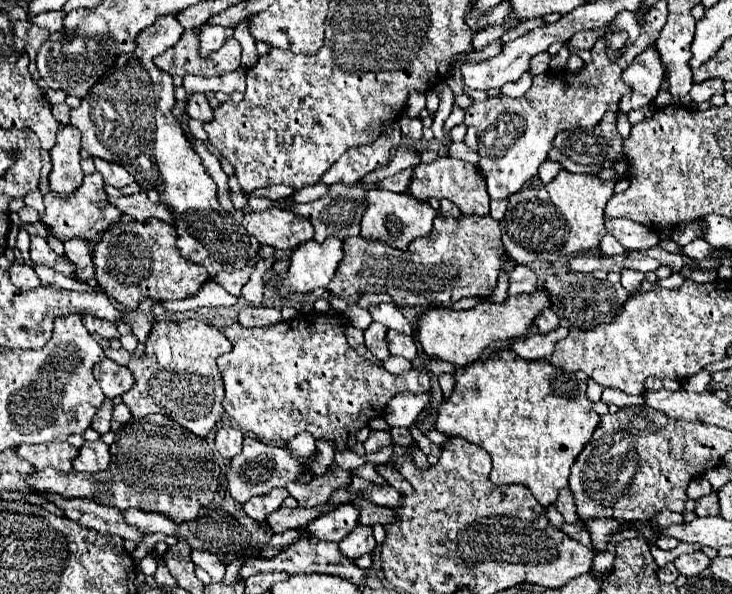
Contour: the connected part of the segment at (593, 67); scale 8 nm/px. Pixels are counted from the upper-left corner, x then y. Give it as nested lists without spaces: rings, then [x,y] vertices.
[[[603,38],[597,40],[591,54],[591,64],[583,66],[577,74],[565,70],[545,72],[533,76],[531,88],[519,98],[499,94],[465,108],[465,124],[477,130],[479,168],[485,174],[491,200],[509,198],[537,174],[559,130],[595,126],[605,112],[617,112],[621,96],[629,92],[621,80],[623,70],[607,58]]]

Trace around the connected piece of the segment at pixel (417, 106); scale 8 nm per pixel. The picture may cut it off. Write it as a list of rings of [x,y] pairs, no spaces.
[[[413,92],[406,102],[405,114],[409,118],[417,118],[425,108],[425,92]]]

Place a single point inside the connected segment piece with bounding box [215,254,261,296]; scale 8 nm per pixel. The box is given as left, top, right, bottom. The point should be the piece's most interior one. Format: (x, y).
(232, 281)

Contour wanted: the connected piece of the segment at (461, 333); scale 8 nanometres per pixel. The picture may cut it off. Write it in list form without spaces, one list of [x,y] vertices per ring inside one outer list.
[[[537,288],[531,294],[519,294],[519,296],[507,296],[501,304],[477,304],[469,310],[437,310],[429,308],[419,316],[419,322],[413,324],[419,332],[419,340],[423,344],[423,350],[439,360],[451,362],[455,366],[467,366],[481,358],[483,350],[491,346],[495,340],[507,340],[525,336],[529,328],[533,326],[537,314],[541,314],[545,308],[551,306],[549,292],[543,288]]]

